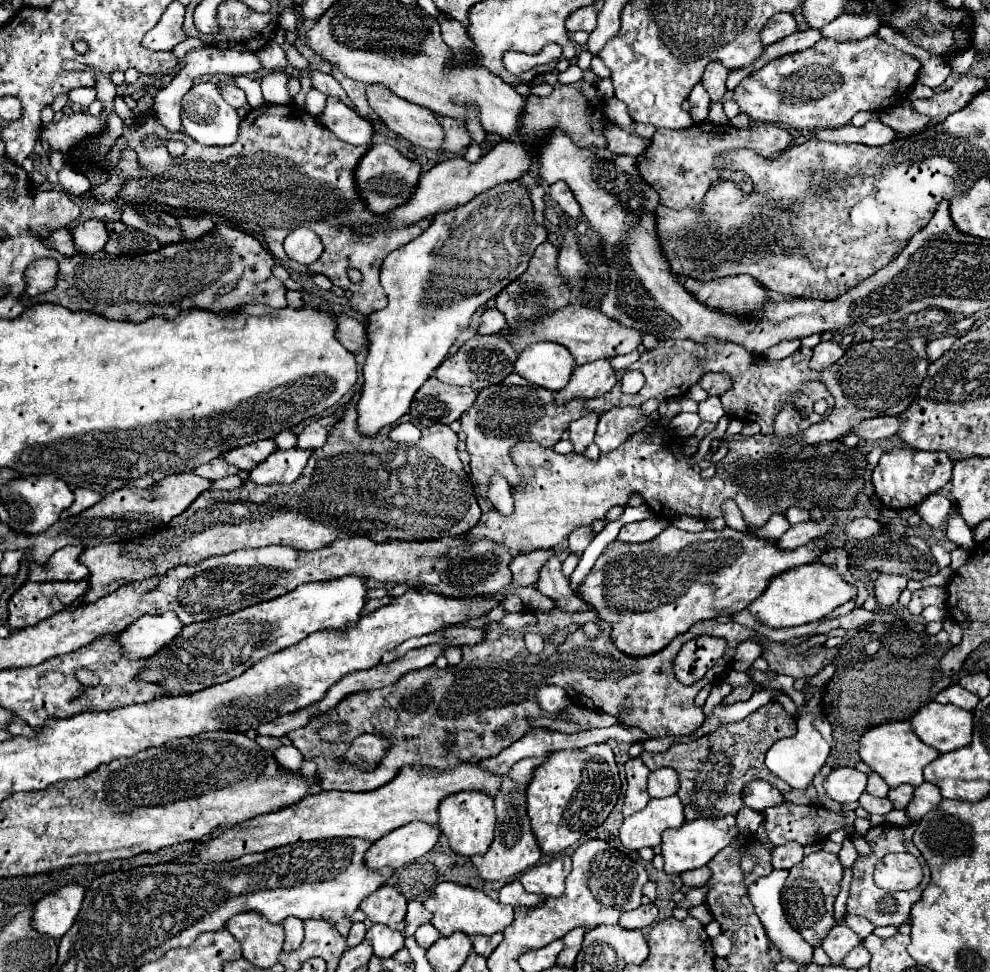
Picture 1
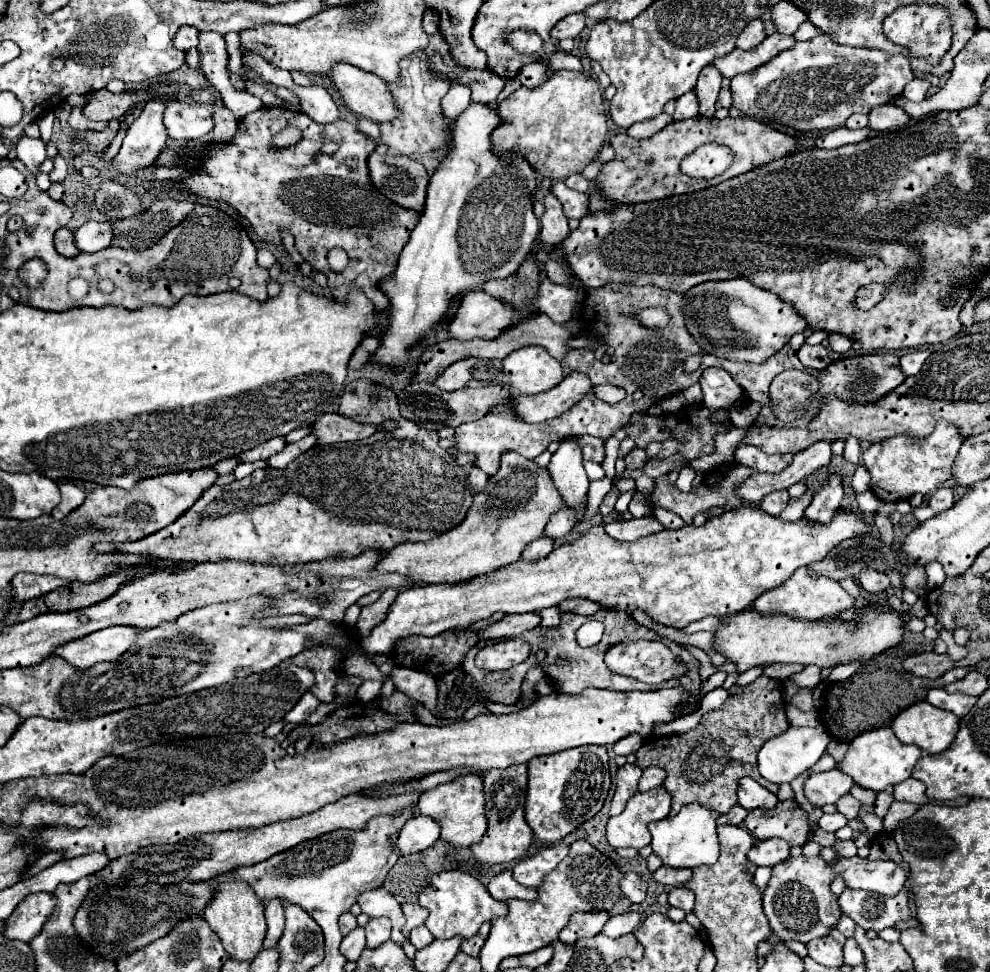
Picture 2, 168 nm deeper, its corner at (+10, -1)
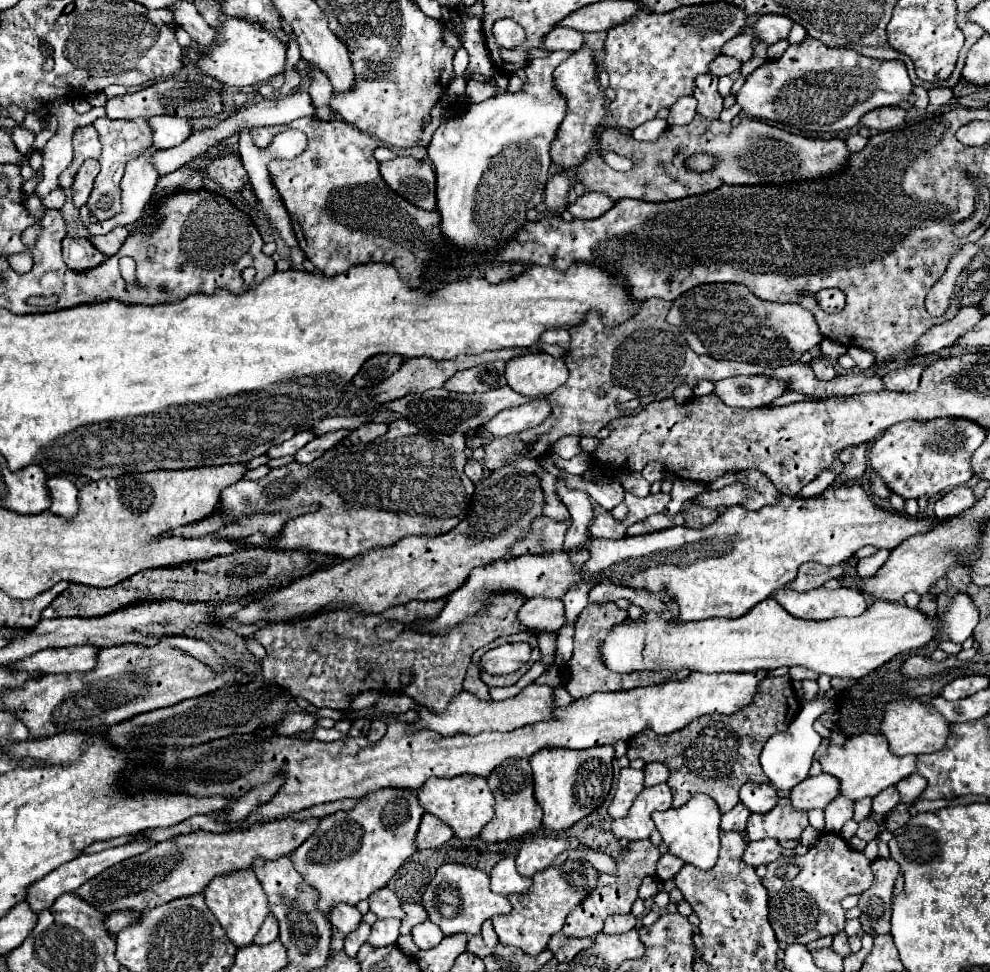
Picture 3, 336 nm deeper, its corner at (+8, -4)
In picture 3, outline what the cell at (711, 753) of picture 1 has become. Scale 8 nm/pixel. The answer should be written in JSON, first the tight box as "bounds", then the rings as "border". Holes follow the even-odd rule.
{"bounds":[628,676,800,812],"border":[[[786,676],[764,678],[758,684],[754,700],[734,714],[714,714],[694,720],[686,728],[672,732],[670,736],[658,736],[644,732],[628,742],[628,758],[642,758],[646,764],[662,762],[670,770],[668,786],[674,796],[674,808],[684,806],[692,796],[706,794],[716,800],[720,812],[730,812],[738,802],[738,790],[746,782],[770,782],[760,768],[760,752],[766,740],[778,732],[784,732],[794,716],[800,712],[800,700],[792,688],[792,680]]]}

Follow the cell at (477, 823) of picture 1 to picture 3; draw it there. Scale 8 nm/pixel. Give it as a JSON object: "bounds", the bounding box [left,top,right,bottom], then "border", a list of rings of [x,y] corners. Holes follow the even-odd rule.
{"bounds":[418,776,494,838],"border":[[[458,776],[458,778],[430,778],[426,784],[418,790],[420,806],[436,816],[442,818],[444,824],[448,824],[456,838],[476,838],[480,830],[494,818],[494,796],[486,784],[486,778],[478,776]]]}

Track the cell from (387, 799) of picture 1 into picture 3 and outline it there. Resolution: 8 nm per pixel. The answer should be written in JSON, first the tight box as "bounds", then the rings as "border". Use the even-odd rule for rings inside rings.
{"bounds":[76,818,322,914],"border":[[[282,818],[274,824],[262,824],[248,830],[232,830],[222,834],[212,832],[192,832],[186,836],[174,836],[170,840],[158,842],[150,846],[144,854],[128,858],[116,866],[110,866],[98,878],[82,884],[76,894],[86,900],[90,906],[100,910],[102,914],[110,914],[114,910],[136,910],[146,912],[164,902],[182,896],[202,894],[204,888],[216,876],[226,876],[230,872],[240,872],[252,868],[254,860],[278,860],[280,856],[292,854],[306,838],[314,834],[322,818],[310,820],[294,820]]]}

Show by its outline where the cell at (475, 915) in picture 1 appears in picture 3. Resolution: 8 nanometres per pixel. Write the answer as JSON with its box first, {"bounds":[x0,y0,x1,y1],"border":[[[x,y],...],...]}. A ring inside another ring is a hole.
{"bounds":[422,864,512,936],"border":[[[442,864],[436,870],[436,876],[430,880],[422,894],[422,906],[426,908],[430,922],[438,924],[444,936],[452,934],[478,934],[480,926],[484,920],[498,916],[498,914],[508,914],[512,910],[510,902],[506,896],[498,896],[490,890],[490,878],[478,868],[464,866],[464,864]]]}

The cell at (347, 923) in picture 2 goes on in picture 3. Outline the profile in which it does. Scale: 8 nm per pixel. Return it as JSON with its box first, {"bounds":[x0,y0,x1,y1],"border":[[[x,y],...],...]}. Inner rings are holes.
{"bounds":[330,904,362,936],"border":[[[338,904],[338,908],[334,908],[334,912],[330,912],[330,922],[336,928],[340,928],[340,932],[346,936],[358,928],[358,924],[362,922],[362,914],[356,910],[356,906]]]}

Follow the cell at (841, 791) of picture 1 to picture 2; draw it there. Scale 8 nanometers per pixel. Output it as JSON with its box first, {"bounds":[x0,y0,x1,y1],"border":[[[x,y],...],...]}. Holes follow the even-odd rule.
{"bounds":[804,769,852,807],"border":[[[830,769],[808,777],[804,783],[804,795],[812,805],[822,807],[826,803],[836,803],[844,793],[850,791],[852,785],[852,777],[838,769]]]}

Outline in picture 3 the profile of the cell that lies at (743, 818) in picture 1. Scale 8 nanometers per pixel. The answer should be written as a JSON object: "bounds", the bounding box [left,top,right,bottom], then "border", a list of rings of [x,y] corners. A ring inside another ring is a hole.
{"bounds":[722,802,750,832],"border":[[[740,802],[734,810],[730,810],[728,814],[722,816],[722,830],[738,830],[738,832],[744,832],[746,822],[748,822],[748,816],[750,816],[750,810]]]}

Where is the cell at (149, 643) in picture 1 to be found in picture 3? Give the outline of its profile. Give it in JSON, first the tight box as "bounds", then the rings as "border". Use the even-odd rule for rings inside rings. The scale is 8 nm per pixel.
{"bounds":[10,644,100,674],"border":[[[92,644],[84,646],[66,646],[66,648],[48,648],[36,652],[34,656],[12,664],[10,670],[40,672],[40,674],[70,674],[70,672],[88,672],[98,658],[100,648]]]}

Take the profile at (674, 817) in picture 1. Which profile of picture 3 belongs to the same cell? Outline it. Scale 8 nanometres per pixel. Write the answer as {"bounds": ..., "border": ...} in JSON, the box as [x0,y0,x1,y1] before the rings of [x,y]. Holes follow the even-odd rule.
{"bounds":[612,784,672,840],"border":[[[658,784],[654,788],[644,788],[644,792],[634,800],[626,818],[612,822],[612,834],[618,840],[646,840],[654,832],[654,822],[650,818],[652,812],[672,808],[672,794],[666,784]]]}

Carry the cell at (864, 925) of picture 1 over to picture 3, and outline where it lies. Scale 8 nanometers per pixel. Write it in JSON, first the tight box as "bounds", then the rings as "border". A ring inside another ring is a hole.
{"bounds":[832,932,850,956],"border":[[[838,932],[838,934],[834,936],[832,948],[834,948],[834,950],[840,954],[840,956],[850,954],[850,948],[848,948],[848,934],[846,934],[846,932]]]}

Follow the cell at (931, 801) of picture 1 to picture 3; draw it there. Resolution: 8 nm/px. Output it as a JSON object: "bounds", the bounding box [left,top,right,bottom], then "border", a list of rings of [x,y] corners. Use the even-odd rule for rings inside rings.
{"bounds":[896,774,926,804],"border":[[[914,774],[914,776],[908,776],[906,780],[900,780],[896,788],[900,792],[900,804],[910,804],[924,792],[926,780],[920,774]]]}

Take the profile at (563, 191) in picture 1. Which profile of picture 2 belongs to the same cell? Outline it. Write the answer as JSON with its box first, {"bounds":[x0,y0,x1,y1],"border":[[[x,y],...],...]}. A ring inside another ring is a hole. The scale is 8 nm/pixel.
{"bounds":[552,181,590,219],"border":[[[562,181],[552,185],[552,193],[564,205],[564,215],[568,219],[582,219],[584,215],[588,215],[588,205],[590,205],[588,193],[580,193],[580,191],[568,189]]]}

